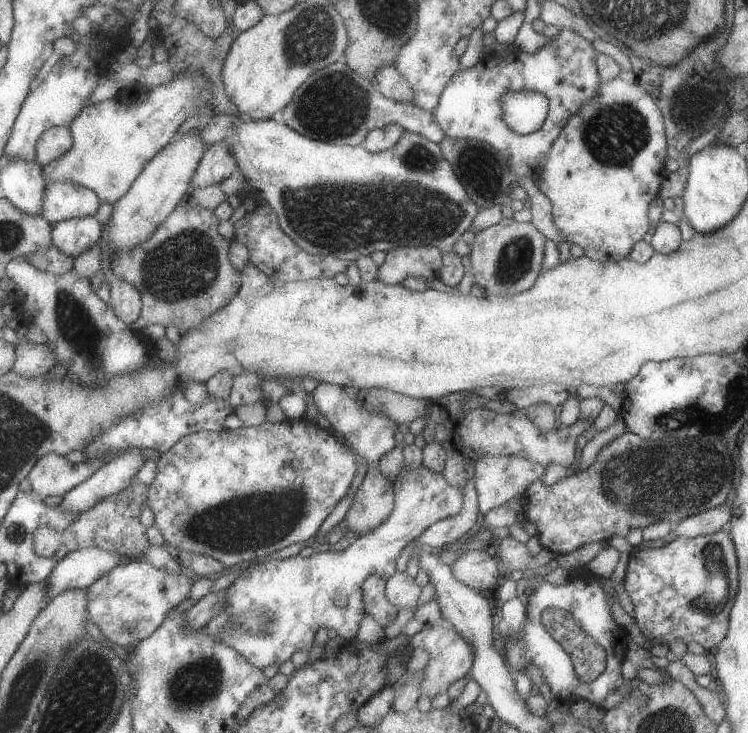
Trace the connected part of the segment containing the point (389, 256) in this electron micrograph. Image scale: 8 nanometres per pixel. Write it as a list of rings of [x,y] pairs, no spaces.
[[[401,247],[390,250],[386,253],[384,263],[379,267],[378,278],[384,283],[396,285],[407,278],[438,278],[441,265],[443,264],[443,255],[435,247]]]

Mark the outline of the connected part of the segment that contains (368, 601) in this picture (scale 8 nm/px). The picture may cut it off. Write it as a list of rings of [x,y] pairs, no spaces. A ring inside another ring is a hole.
[[[373,574],[364,582],[364,600],[366,612],[372,615],[374,624],[385,626],[393,624],[398,608],[393,606],[387,594],[388,579],[381,574]]]

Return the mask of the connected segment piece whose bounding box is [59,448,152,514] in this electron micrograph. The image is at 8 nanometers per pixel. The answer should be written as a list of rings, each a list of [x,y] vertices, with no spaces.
[[[142,448],[122,451],[121,456],[117,456],[101,470],[97,470],[91,478],[64,494],[59,506],[65,512],[81,514],[101,500],[125,490],[143,465],[151,462],[143,456]]]

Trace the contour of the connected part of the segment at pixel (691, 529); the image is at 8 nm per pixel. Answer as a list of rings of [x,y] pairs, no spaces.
[[[716,506],[707,512],[699,512],[693,516],[687,516],[683,518],[673,528],[671,532],[674,539],[679,538],[695,538],[696,536],[703,536],[711,534],[712,532],[719,531],[722,524],[725,524],[729,520],[731,512],[730,506]]]

